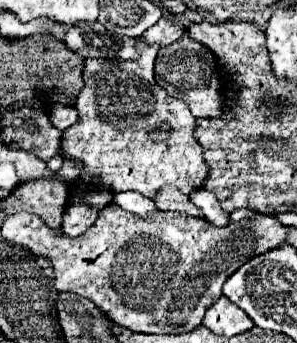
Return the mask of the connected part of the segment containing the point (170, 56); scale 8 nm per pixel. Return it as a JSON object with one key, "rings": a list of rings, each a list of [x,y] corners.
{"rings":[[[184,34],[178,42],[164,46],[154,64],[154,74],[156,82],[160,88],[164,88],[170,96],[184,100],[192,112],[194,118],[204,118],[204,116],[220,116],[220,96],[218,90],[222,88],[222,80],[216,72],[212,52],[204,48],[200,42],[192,40],[188,34]]]}

